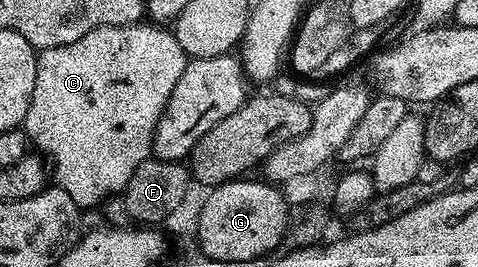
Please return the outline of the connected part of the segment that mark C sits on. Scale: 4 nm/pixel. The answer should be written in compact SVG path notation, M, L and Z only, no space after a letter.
M144 23L95 28L90 34L82 34L78 42L45 48L36 57L34 94L22 131L51 161L50 168L58 187L66 190L82 210L102 203L115 192L116 195L123 193L134 170L152 156L152 135L158 118L189 62L175 35L164 29L167 27Z

